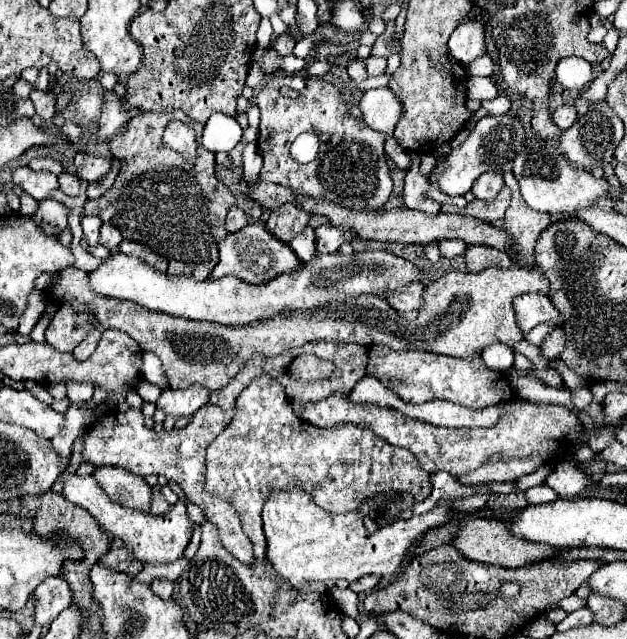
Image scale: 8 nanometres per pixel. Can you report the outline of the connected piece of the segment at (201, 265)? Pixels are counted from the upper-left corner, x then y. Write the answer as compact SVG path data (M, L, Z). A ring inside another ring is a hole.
M184 111L137 113L129 119L125 133L115 135L109 145L113 159L123 159L123 167L113 187L99 199L87 199L85 203L85 215L95 215L103 223L115 225L125 239L143 243L161 253L171 263L167 269L169 275L193 275L197 281L209 279L219 261L217 243L227 235L225 215L235 203L233 193L215 179L215 155L201 147L201 131L201 124ZM171 121L187 123L192 129L195 127L193 130L199 142L195 159L183 159L163 145L161 135ZM175 201L179 203L177 207L173 205ZM159 207L165 207L165 211L153 221Z

